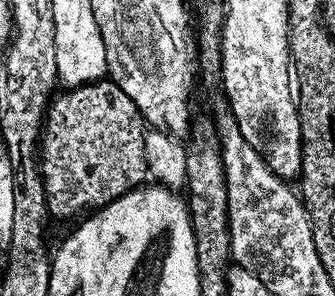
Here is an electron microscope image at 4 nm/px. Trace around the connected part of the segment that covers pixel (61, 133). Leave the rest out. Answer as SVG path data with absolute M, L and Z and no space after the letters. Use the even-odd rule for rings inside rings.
M111 78L61 91L48 106L38 149L49 217L79 217L141 187L149 179L145 131L140 109Z

